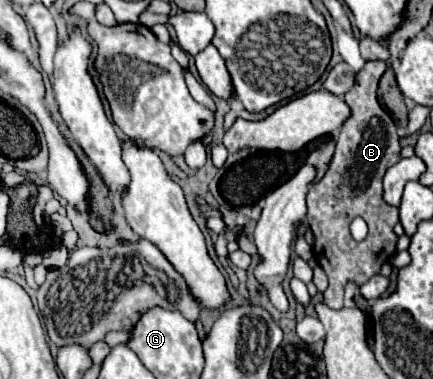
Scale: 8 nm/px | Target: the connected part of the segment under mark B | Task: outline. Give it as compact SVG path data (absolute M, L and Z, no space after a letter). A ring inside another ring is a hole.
M367 62L365 68L357 74L357 82L345 94L345 104L351 108L351 116L345 120L345 124L341 126L341 130L337 134L337 150L331 160L331 166L329 166L327 174L323 176L323 180L315 182L307 194L307 222L315 234L313 252L315 252L319 266L325 270L325 274L329 278L329 288L323 292L325 304L329 308L343 306L343 288L349 280L353 280L355 284L361 286L371 276L375 276L379 272L379 268L395 254L397 236L393 232L393 226L399 222L399 210L395 206L385 204L385 200L381 196L381 192L383 192L381 178L383 178L385 170L399 160L401 146L399 146L399 134L397 134L395 122L381 108L381 104L377 100L377 82L379 82L381 74L385 72L385 68L387 68L387 62ZM355 216L363 216L365 222L369 224L369 236L363 242L355 242L349 232L349 224Z

